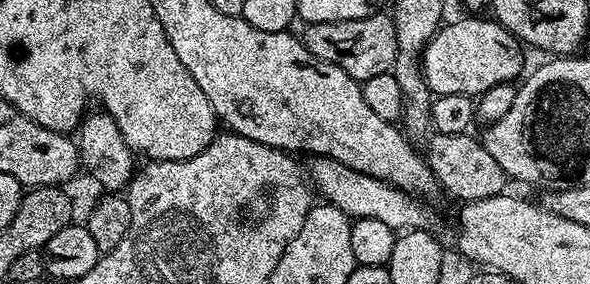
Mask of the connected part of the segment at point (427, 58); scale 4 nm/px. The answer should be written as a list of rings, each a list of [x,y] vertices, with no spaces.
[[[490,17],[466,18],[470,19],[439,27],[422,51],[422,76],[435,96],[460,93],[477,97],[497,83],[514,83],[522,71],[524,47],[511,31]]]

